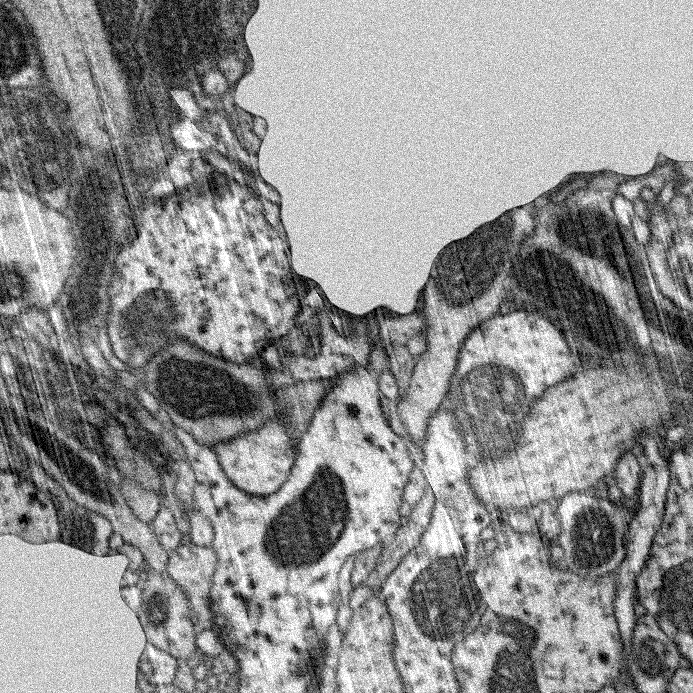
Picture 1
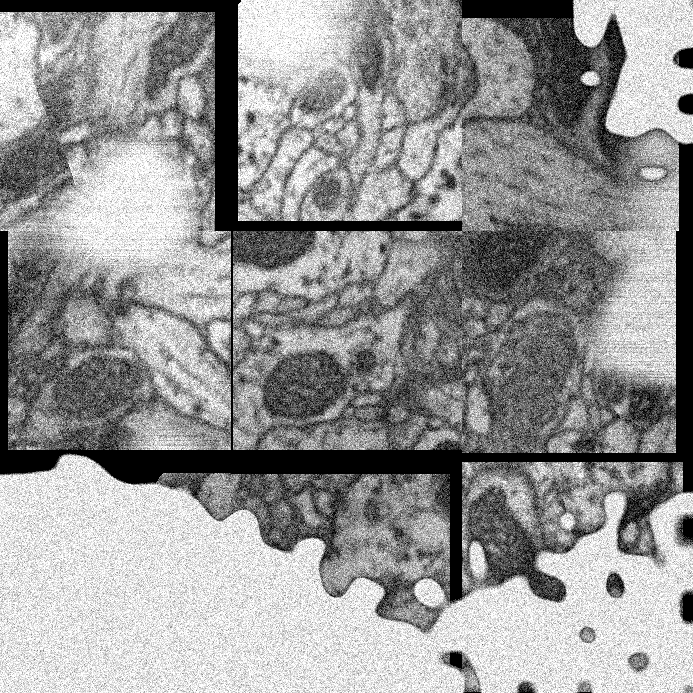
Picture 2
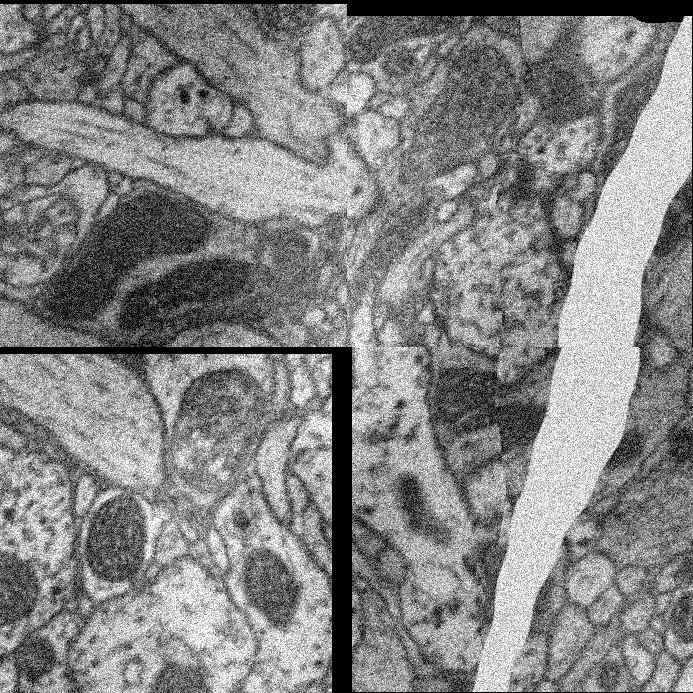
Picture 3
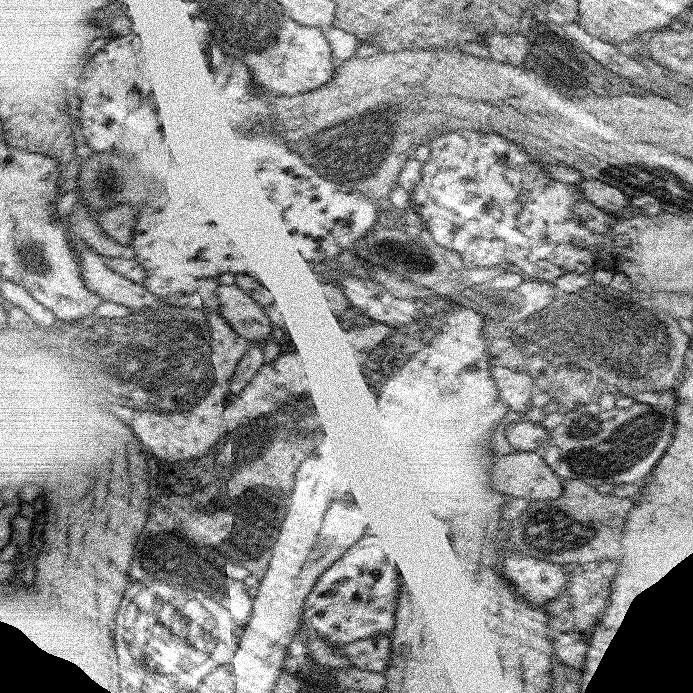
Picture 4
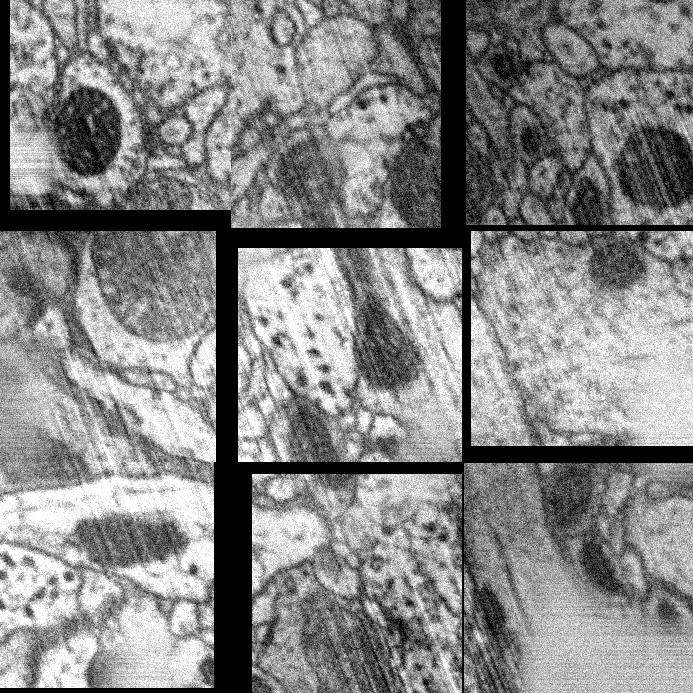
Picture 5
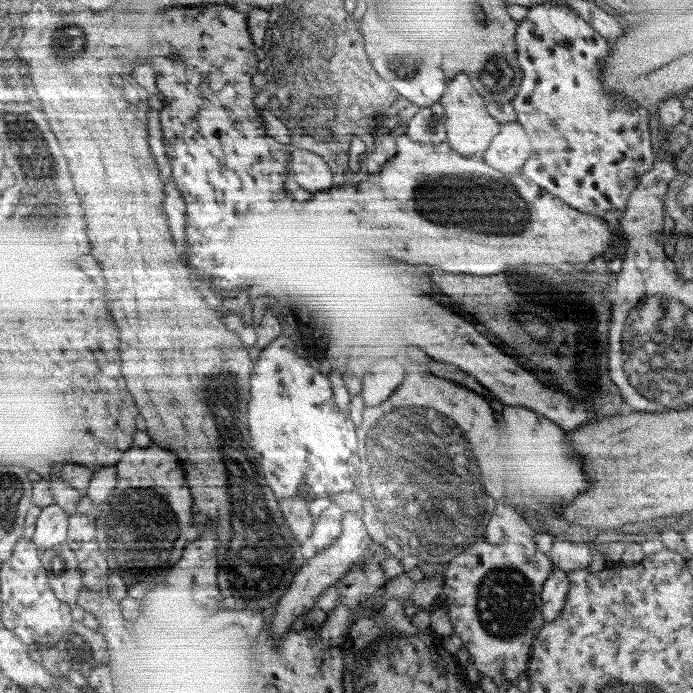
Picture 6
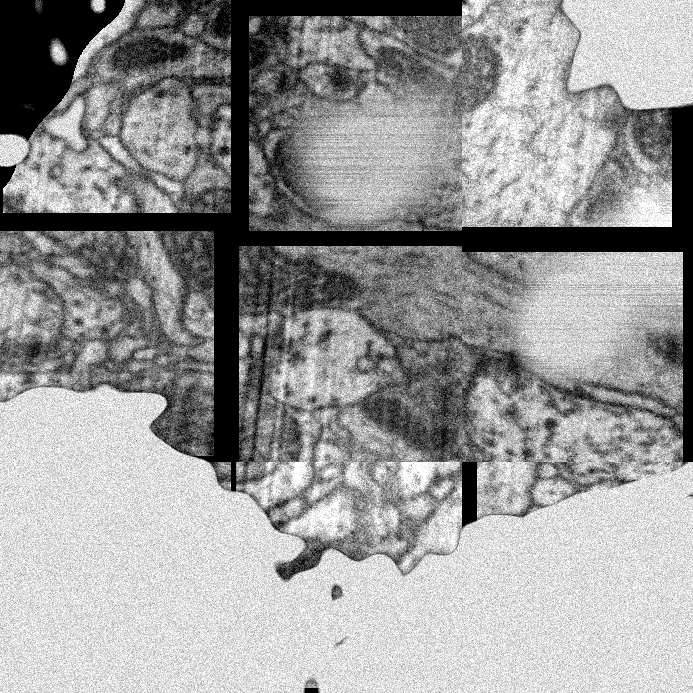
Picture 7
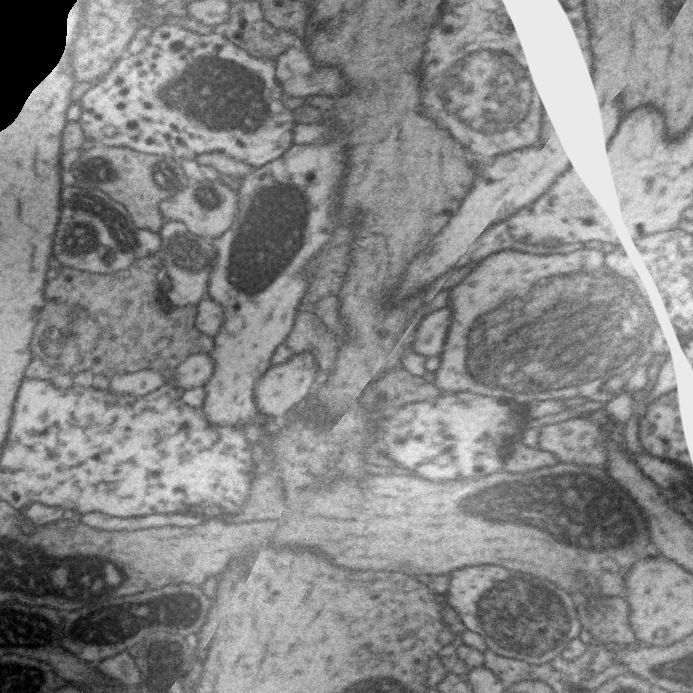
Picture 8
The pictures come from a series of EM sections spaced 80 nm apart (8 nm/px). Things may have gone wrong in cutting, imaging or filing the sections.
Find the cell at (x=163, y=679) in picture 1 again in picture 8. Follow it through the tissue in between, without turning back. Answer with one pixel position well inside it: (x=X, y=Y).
(x=487, y=685)

